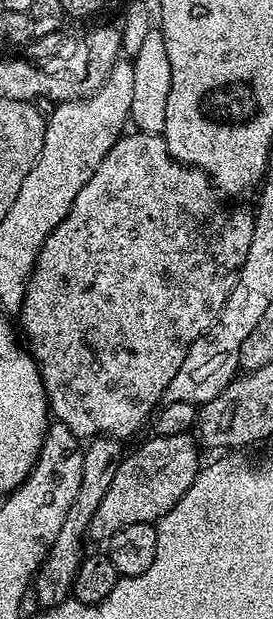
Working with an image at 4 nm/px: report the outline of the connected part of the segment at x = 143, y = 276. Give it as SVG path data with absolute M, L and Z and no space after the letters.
M139 130L130 132L121 135L116 145L106 154L106 158L102 158L98 170L94 170L94 178L90 178L90 182L86 182L86 186L78 190L78 198L74 198L70 214L66 214L63 222L46 238L36 265L32 267L24 301L18 313L18 319L24 323L24 332L28 335L27 347L36 357L40 377L44 379L51 415L59 423L70 426L73 434L81 438L125 438L124 436L134 435L147 420L149 423L150 417L164 399L164 391L166 386L170 386L170 378L178 374L178 366L182 366L190 346L198 337L211 330L218 314L222 314L222 306L226 306L226 298L230 298L230 290L234 290L234 282L238 282L238 274L246 262L250 238L254 238L255 215L244 208L227 212L220 201L221 193L211 178L201 168L194 168L191 164L177 160L163 135Z

